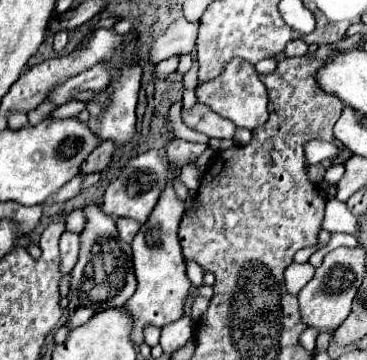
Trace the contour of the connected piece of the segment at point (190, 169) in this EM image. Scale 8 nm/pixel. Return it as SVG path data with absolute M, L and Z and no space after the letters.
M186 164L182 170L180 170L180 178L182 182L186 184L188 190L198 190L198 184L202 180L202 170L196 166L196 164Z

